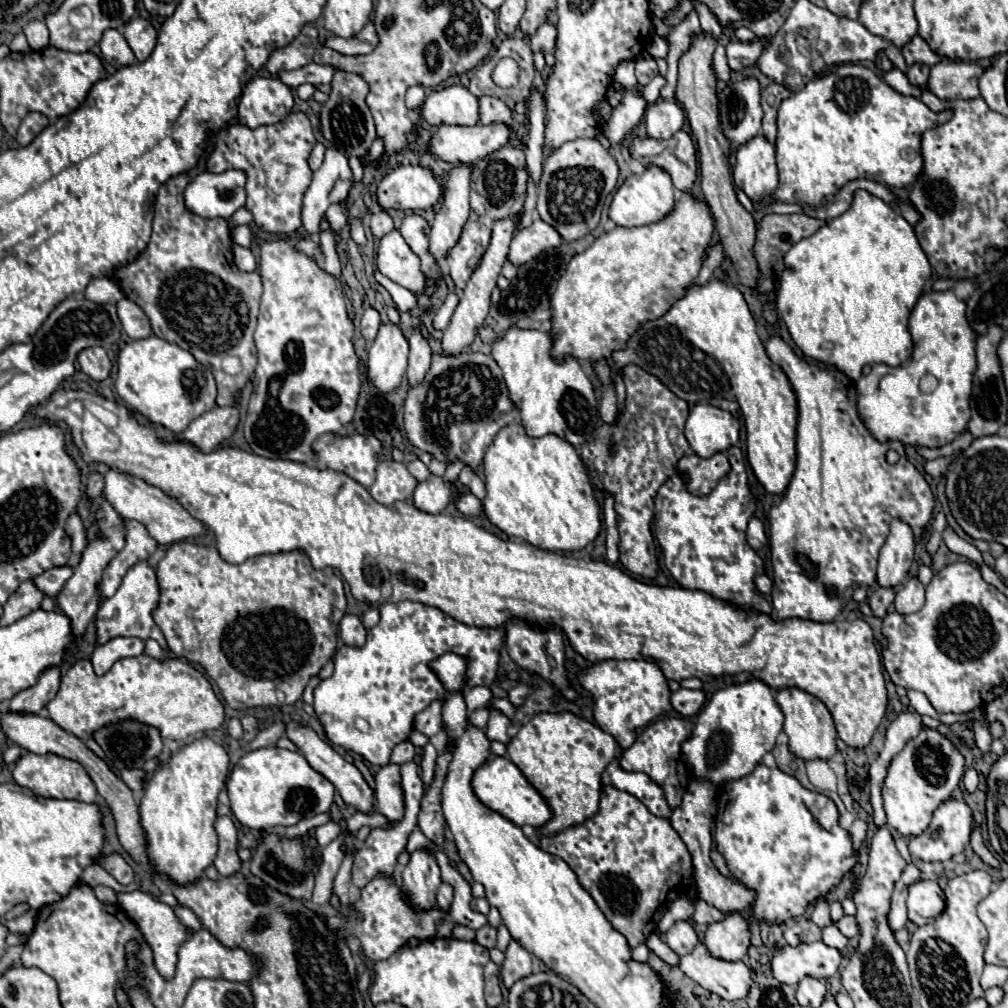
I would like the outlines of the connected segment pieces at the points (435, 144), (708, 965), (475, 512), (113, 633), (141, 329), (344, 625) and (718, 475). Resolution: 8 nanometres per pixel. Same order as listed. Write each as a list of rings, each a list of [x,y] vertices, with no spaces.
[[[478,123],[474,127],[442,125],[430,141],[430,153],[450,163],[474,163],[508,141],[510,127],[504,123]]]
[[[700,943],[692,953],[680,957],[678,967],[692,981],[726,1001],[744,999],[752,983],[750,971],[742,961],[716,961],[716,957],[708,957],[708,953],[704,953],[704,945]]]
[[[470,491],[460,493],[454,501],[456,509],[466,515],[466,517],[480,517],[482,515],[482,501],[478,497],[474,497]]]
[[[140,561],[136,563],[122,579],[118,591],[114,593],[114,597],[104,599],[100,603],[100,609],[96,613],[96,643],[102,645],[108,639],[114,637],[138,637],[138,639],[154,639],[160,643],[160,647],[166,651],[166,639],[160,633],[160,629],[156,627],[156,623],[152,621],[152,609],[156,609],[156,601],[158,601],[158,581],[156,581],[156,573],[154,569],[148,565],[148,561]]]
[[[121,300],[116,307],[120,325],[130,339],[146,339],[152,335],[148,317],[136,303],[130,300]]]
[[[344,615],[340,621],[340,637],[346,645],[362,645],[366,641],[366,629],[358,615]]]
[[[716,453],[708,459],[696,457],[696,455],[684,455],[678,459],[676,469],[680,475],[688,477],[688,491],[696,495],[708,495],[716,483],[728,473],[730,465],[724,453]]]

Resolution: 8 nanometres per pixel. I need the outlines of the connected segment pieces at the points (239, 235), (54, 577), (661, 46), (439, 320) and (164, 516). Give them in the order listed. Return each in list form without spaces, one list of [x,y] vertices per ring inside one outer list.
[[[246,225],[236,227],[236,229],[234,229],[234,241],[236,241],[238,245],[242,245],[242,247],[250,247],[250,243],[252,243],[252,233],[250,233],[250,229],[248,229]]]
[[[60,565],[60,567],[46,569],[32,581],[46,597],[56,597],[62,591],[62,587],[66,585],[66,581],[72,577],[72,573],[74,573],[74,569],[70,565]]]
[[[654,35],[652,41],[650,41],[650,47],[648,47],[648,53],[650,53],[652,57],[666,57],[666,53],[668,53],[668,43],[666,43],[666,39],[660,39],[658,35]]]
[[[450,293],[450,295],[446,297],[444,305],[442,305],[442,307],[438,309],[438,313],[434,315],[434,319],[432,319],[432,327],[438,329],[438,331],[444,331],[444,329],[448,327],[448,323],[450,323],[450,317],[452,317],[456,305],[458,305],[458,297],[456,297],[456,293]]]
[[[112,469],[106,471],[102,493],[104,493],[106,501],[114,507],[114,511],[122,519],[140,521],[146,527],[146,531],[162,545],[184,541],[184,539],[190,539],[190,537],[198,537],[198,535],[204,535],[204,531],[206,531],[204,525],[200,521],[196,521],[176,499],[168,497],[160,489],[156,489],[154,485],[148,485],[146,481],[142,481],[138,477],[132,477],[128,473],[112,471]]]

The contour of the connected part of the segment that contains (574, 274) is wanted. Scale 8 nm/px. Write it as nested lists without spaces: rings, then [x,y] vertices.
[[[684,191],[682,197],[676,199],[674,209],[664,219],[642,227],[614,227],[612,231],[606,231],[600,237],[596,237],[596,241],[584,253],[572,257],[572,261],[566,267],[566,273],[560,277],[552,295],[552,355],[556,359],[572,355],[576,359],[590,361],[606,357],[612,365],[612,351],[622,349],[624,341],[628,341],[628,337],[644,321],[652,317],[662,317],[672,307],[672,301],[680,299],[684,295],[684,289],[696,281],[712,233],[714,223],[710,225],[708,203],[696,199],[690,191]]]

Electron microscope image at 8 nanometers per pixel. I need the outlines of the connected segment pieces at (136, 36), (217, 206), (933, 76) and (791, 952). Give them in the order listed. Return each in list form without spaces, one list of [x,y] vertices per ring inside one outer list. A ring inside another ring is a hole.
[[[140,17],[132,19],[126,25],[124,37],[126,37],[126,41],[138,61],[146,61],[156,45],[156,29],[150,25],[150,21],[140,19]]]
[[[224,171],[224,173],[200,173],[184,189],[186,207],[208,219],[228,219],[234,211],[244,207],[244,173]]]
[[[942,59],[930,69],[926,89],[944,101],[974,99],[980,95],[976,81],[982,71],[984,67],[974,63]]]
[[[800,943],[798,947],[784,945],[782,951],[776,951],[776,953],[774,953],[772,973],[774,973],[774,977],[776,977],[780,983],[798,985],[804,977],[830,979],[830,977],[838,971],[840,961],[842,961],[840,951],[838,951],[838,949],[832,949],[832,947],[826,947],[824,943]]]

